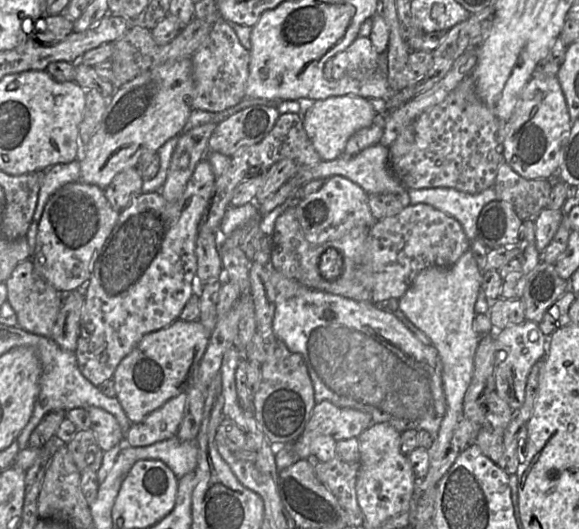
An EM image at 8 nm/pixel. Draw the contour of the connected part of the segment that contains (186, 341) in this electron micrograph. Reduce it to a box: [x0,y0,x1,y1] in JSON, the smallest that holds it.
[113,319,211,424]

